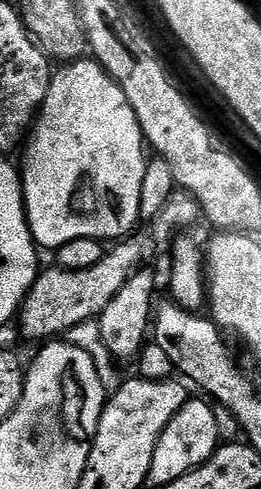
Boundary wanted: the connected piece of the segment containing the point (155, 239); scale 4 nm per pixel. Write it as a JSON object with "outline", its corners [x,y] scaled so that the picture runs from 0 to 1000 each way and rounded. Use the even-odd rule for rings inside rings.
{"outline":[[[667,395],[640,411],[640,419],[625,419],[617,434],[552,458],[556,466],[544,462],[521,476],[437,495],[433,513],[406,511],[387,532],[349,542],[349,550],[276,554],[215,542],[192,542],[176,554],[169,548],[100,599],[92,620],[80,622],[73,661],[80,652],[84,681],[111,693],[188,697],[207,689],[245,687],[307,661],[368,654],[395,640],[395,632],[425,624],[425,607],[441,607],[441,599],[471,591],[471,583],[521,554],[571,542],[613,513],[651,511],[670,483],[693,476],[674,472],[747,462],[755,448],[770,446],[770,423],[736,399]]]}

